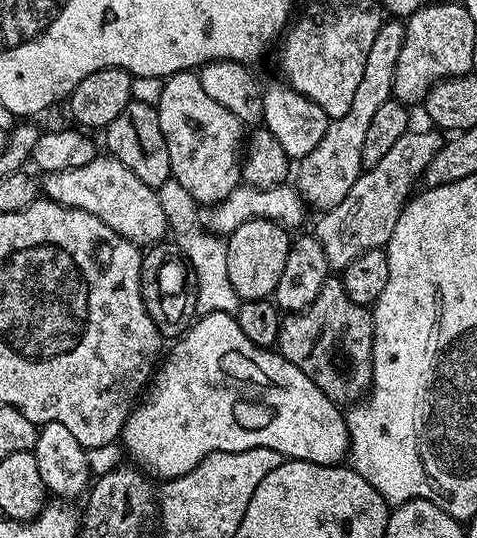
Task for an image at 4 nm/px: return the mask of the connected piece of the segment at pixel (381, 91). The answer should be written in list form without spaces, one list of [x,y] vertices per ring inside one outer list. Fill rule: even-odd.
[[[389,20],[382,24],[381,29],[375,35],[375,43],[371,43],[371,52],[367,55],[367,67],[363,67],[363,79],[359,79],[359,88],[355,91],[355,99],[351,99],[351,107],[347,110],[347,115],[332,118],[323,139],[319,139],[319,147],[315,147],[315,151],[311,151],[311,155],[300,158],[298,165],[301,166],[298,169],[296,166],[295,188],[306,206],[313,208],[314,205],[317,211],[324,211],[343,203],[347,191],[351,191],[351,187],[355,187],[355,179],[359,179],[363,172],[361,156],[363,155],[363,138],[367,135],[367,126],[371,124],[371,118],[375,116],[377,108],[383,107],[383,103],[387,103],[393,97],[395,63],[399,59],[399,47],[403,47],[405,26],[400,20]]]

